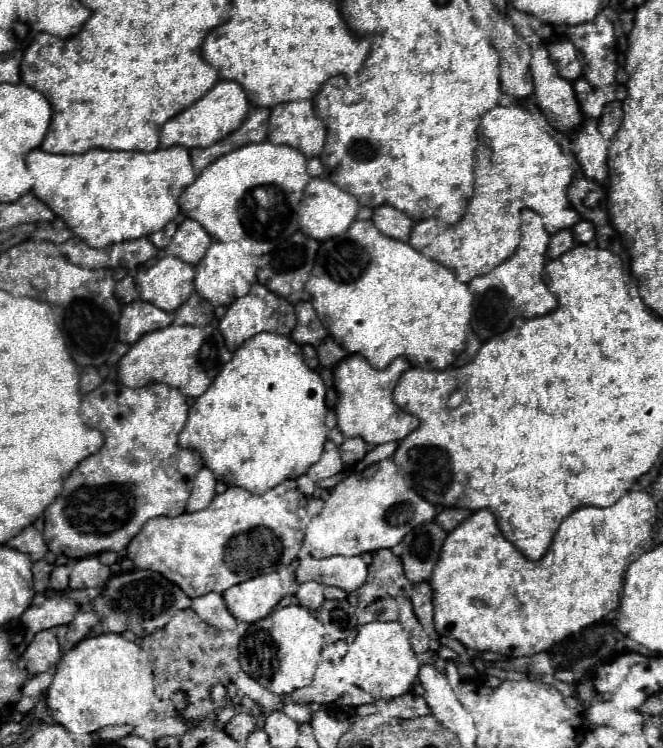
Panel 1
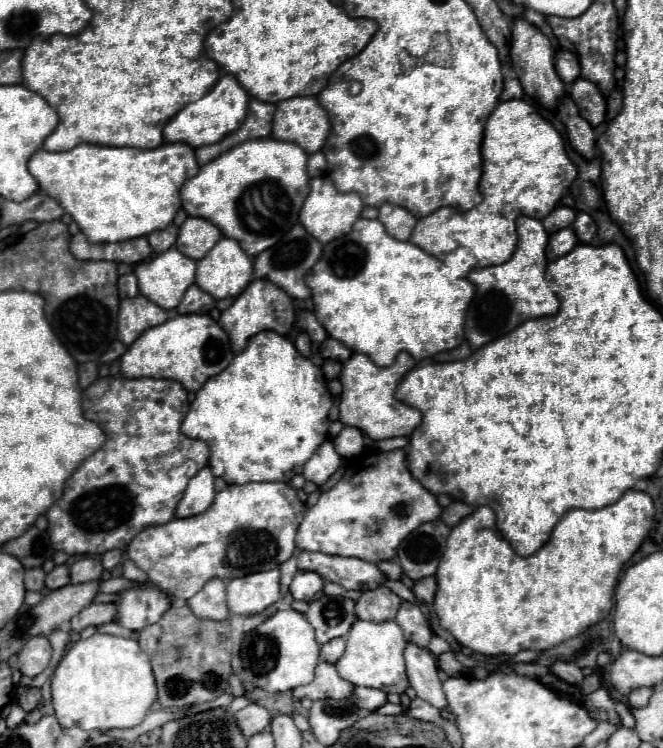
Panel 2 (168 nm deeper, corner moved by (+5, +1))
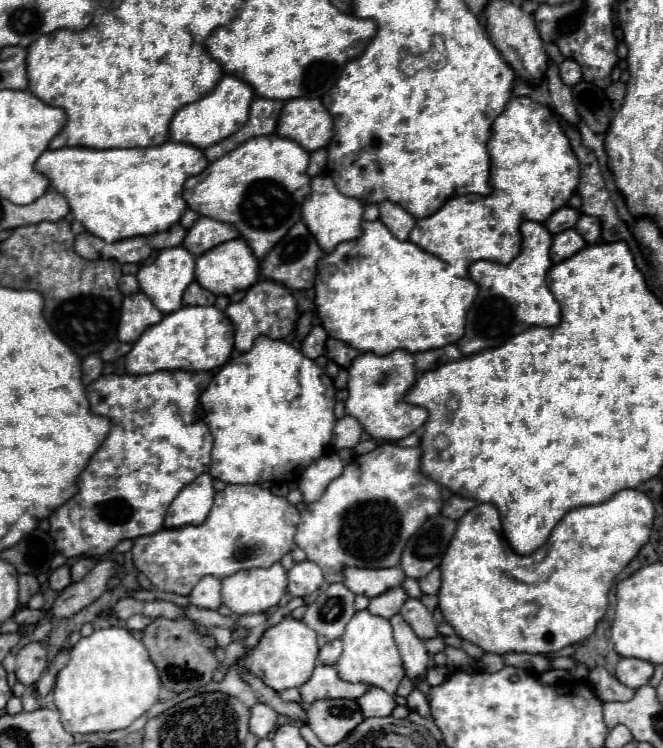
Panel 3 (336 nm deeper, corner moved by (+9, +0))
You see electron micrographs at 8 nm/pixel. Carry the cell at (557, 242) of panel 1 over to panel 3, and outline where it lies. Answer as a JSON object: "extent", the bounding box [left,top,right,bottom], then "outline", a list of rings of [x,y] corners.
{"extent":[551,229,585,263],"outline":[[[575,229],[569,231],[561,231],[557,235],[553,235],[553,245],[551,245],[551,261],[559,263],[571,255],[575,255],[581,247],[585,247],[585,241],[581,239],[581,235]]]}

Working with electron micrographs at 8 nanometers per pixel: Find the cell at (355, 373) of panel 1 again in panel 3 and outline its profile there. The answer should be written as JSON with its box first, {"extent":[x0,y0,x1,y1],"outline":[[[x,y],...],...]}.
{"extent":[345,349,427,441],"outline":[[[401,349],[385,357],[373,353],[361,353],[347,367],[347,373],[349,373],[349,383],[347,383],[349,397],[345,401],[345,415],[355,417],[373,439],[399,441],[423,427],[427,411],[423,407],[413,407],[409,403],[403,403],[403,395],[409,391],[409,387],[415,383],[417,377],[415,359],[411,353]]]}

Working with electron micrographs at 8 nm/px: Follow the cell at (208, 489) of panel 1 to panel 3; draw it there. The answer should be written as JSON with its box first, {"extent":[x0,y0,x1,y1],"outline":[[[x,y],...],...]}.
{"extent":[165,473,215,527],"outline":[[[201,473],[195,481],[179,491],[165,515],[165,527],[199,525],[211,511],[215,497],[213,479],[209,473]]]}

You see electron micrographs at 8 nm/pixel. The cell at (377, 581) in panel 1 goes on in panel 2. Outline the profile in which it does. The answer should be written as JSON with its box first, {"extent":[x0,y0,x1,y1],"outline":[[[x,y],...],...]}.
{"extent":[399,602,433,648],"outline":[[[403,602],[399,608],[399,626],[403,628],[403,634],[409,642],[425,648],[433,636],[431,626],[427,618],[423,616],[419,604],[413,602]]]}

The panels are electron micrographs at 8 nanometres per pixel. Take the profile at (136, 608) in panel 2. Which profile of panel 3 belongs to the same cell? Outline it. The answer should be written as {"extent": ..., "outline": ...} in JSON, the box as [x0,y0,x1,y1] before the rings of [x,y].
{"extent":[125,615,151,631],"outline":[[[133,615],[133,617],[129,617],[127,621],[125,621],[125,625],[127,625],[127,629],[129,631],[133,631],[133,629],[137,629],[137,631],[141,631],[141,629],[145,629],[147,625],[151,623],[151,617],[143,617],[143,615]]]}

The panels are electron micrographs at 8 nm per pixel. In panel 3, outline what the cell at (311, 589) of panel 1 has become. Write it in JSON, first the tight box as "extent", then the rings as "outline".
{"extent":[287,561,325,597],"outline":[[[313,561],[295,563],[293,569],[287,575],[289,575],[287,593],[291,597],[307,597],[313,591],[317,591],[323,585],[323,581],[325,581],[321,569]]]}

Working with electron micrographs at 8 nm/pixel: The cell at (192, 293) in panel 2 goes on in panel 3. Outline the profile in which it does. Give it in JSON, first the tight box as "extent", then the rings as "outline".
{"extent":[183,281,215,305],"outline":[[[193,281],[183,293],[183,305],[215,305],[215,295]]]}

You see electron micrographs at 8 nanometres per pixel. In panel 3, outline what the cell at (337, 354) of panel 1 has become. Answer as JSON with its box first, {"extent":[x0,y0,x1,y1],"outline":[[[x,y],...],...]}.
{"extent":[325,339,359,367],"outline":[[[327,339],[327,343],[325,343],[325,357],[329,357],[331,361],[335,361],[341,367],[347,367],[357,355],[359,355],[357,349],[341,343],[339,339]]]}

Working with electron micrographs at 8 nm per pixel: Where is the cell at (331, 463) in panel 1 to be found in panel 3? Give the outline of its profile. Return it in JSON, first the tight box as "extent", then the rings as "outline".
{"extent":[299,453,343,503],"outline":[[[337,453],[323,455],[321,459],[313,461],[301,475],[299,479],[299,489],[303,491],[303,501],[313,503],[317,501],[323,493],[325,487],[343,471],[343,463]]]}

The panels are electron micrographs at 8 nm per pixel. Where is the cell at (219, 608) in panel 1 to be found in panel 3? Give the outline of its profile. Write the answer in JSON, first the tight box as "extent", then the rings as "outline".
{"extent":[189,577,221,609],"outline":[[[203,577],[189,595],[189,603],[203,607],[203,609],[219,609],[221,605],[221,579],[217,577]]]}

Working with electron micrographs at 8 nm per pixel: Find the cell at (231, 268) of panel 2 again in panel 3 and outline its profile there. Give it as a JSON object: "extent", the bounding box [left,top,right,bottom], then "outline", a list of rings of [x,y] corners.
{"extent":[195,239,259,295],"outline":[[[231,239],[209,249],[205,255],[197,257],[195,281],[215,295],[233,295],[237,291],[249,289],[253,283],[259,281],[257,267],[259,267],[259,259],[253,255],[249,245],[243,239]]]}

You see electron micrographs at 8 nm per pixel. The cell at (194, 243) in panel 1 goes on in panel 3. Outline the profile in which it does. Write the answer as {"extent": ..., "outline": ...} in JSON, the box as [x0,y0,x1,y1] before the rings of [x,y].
{"extent":[183,217,237,257],"outline":[[[199,217],[191,229],[187,229],[187,235],[185,235],[185,241],[183,241],[183,247],[199,257],[203,255],[205,251],[213,249],[215,245],[219,243],[225,243],[229,239],[235,239],[237,237],[237,231],[233,227],[229,227],[227,223],[221,223],[221,221],[215,221],[215,219],[209,219],[209,217]]]}

